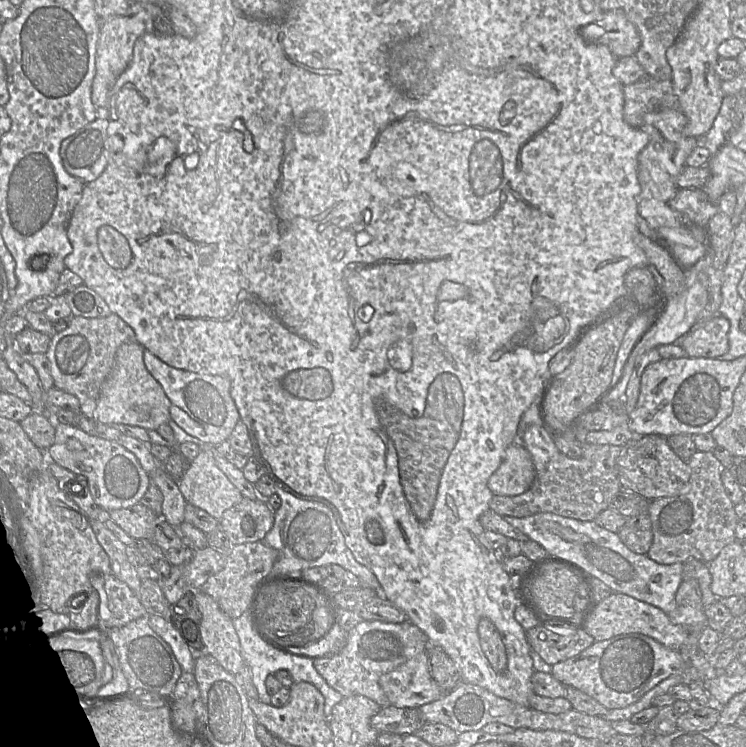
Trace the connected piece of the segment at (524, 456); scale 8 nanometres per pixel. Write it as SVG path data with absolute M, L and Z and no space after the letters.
M521 441L507 447L503 460L488 479L488 488L493 495L515 496L532 485L535 469L530 453Z

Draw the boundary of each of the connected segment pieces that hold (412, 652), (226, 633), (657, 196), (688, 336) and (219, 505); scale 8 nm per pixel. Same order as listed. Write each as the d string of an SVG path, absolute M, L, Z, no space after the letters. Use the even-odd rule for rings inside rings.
M362 621L348 632L347 644L339 653L315 658L313 664L326 683L343 697L363 695L381 707L388 707L391 704L379 684L380 677L417 654L427 652L429 645L426 634L410 621Z
M196 591L195 597L202 613L201 636L206 653L235 676L244 665L244 657L233 620L206 593Z
M663 109L645 114L639 127L649 136L648 144L638 155L637 176L640 192L637 200L637 212L655 229L677 227L684 224L685 218L671 207L671 201L679 188L676 179L686 166L690 153L700 144L701 138L686 136L683 133L688 122L681 110Z
M717 314L708 320L698 320L698 322L676 343L684 349L687 357L719 359L719 357L729 350L729 330L729 320L724 316Z
M203 450L188 463L178 483L186 503L206 511L219 521L226 510L244 498L217 466L211 452Z

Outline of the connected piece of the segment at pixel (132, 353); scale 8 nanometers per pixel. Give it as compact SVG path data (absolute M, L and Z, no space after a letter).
M138 342L122 344L116 351L113 368L103 382L94 411L94 420L103 424L125 424L157 431L161 425L168 424L170 400L162 386L149 373L144 364L144 347Z

